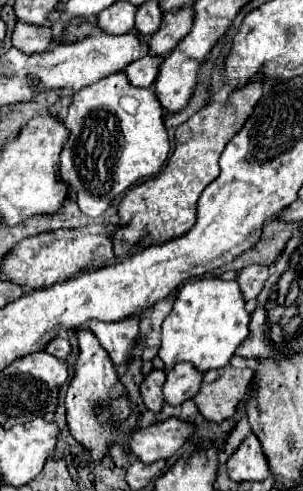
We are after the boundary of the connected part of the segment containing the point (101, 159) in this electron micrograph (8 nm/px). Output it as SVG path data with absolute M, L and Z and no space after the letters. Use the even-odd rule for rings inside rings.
M148 54L132 62L124 70L126 74L114 72L76 92L68 108L64 124L70 130L70 138L62 150L60 172L64 182L76 190L78 206L86 216L102 216L118 194L144 178L156 176L168 158L170 144L164 128L164 110L154 88L146 88L154 84L160 64L160 56Z

